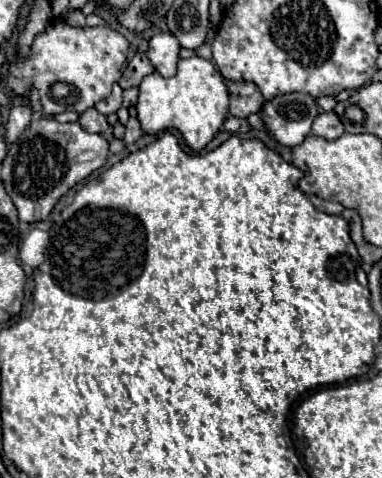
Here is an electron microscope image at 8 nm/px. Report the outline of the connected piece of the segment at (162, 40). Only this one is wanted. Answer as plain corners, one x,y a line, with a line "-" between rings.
170,32
156,34
148,46
148,56
150,56
154,68
166,78
176,74
176,64
180,60
178,52
180,52
180,42

